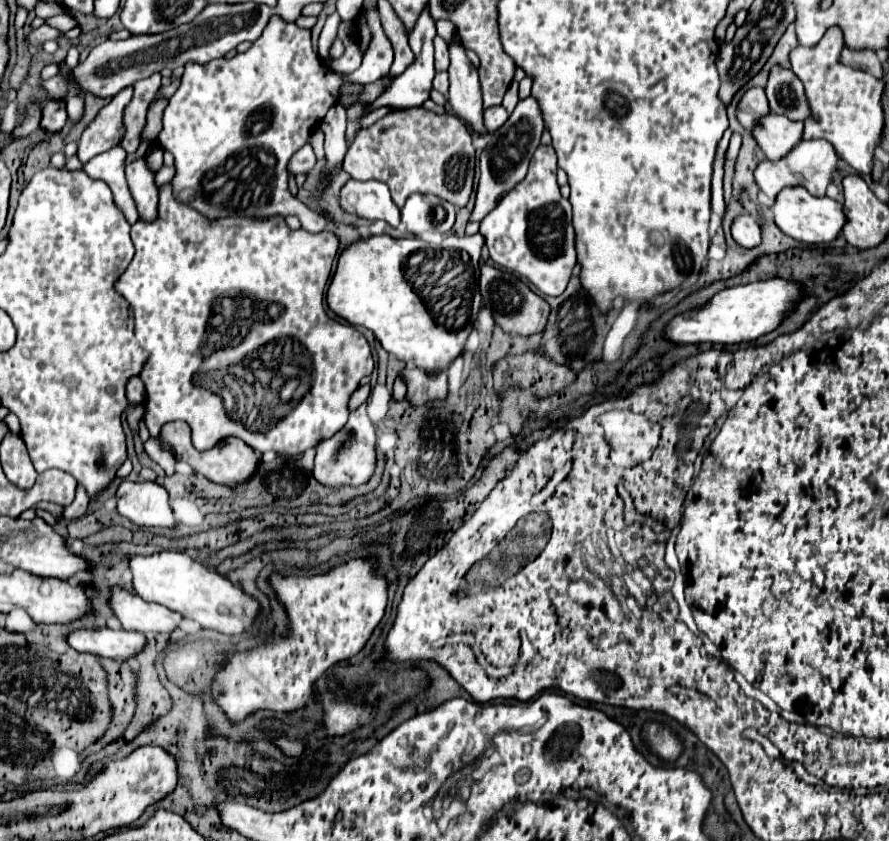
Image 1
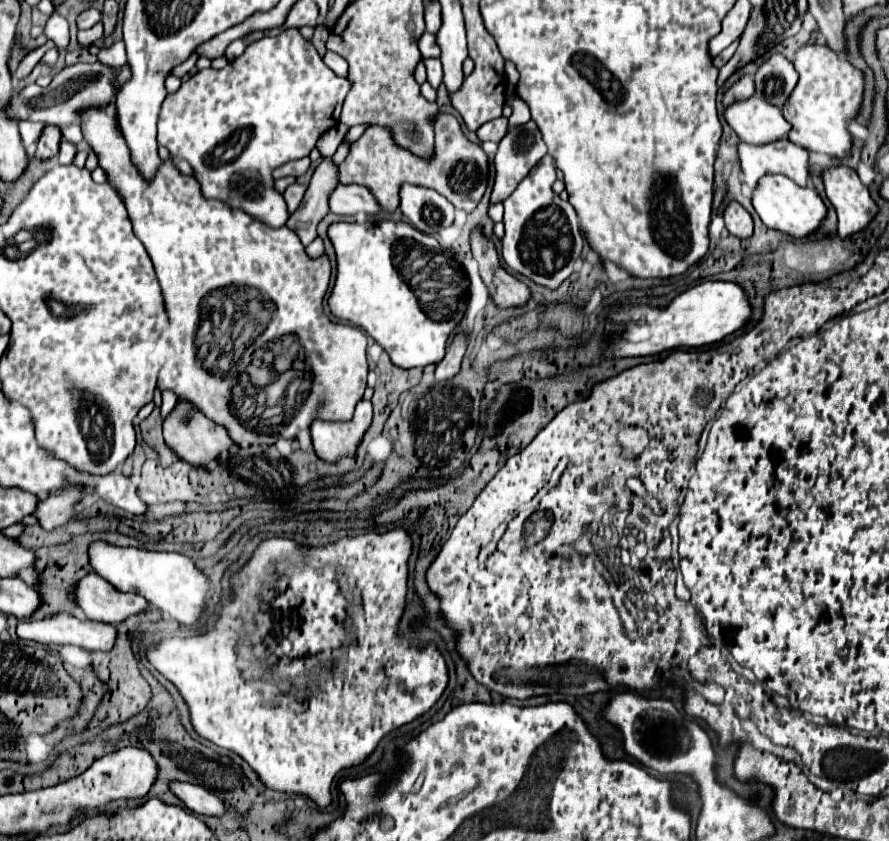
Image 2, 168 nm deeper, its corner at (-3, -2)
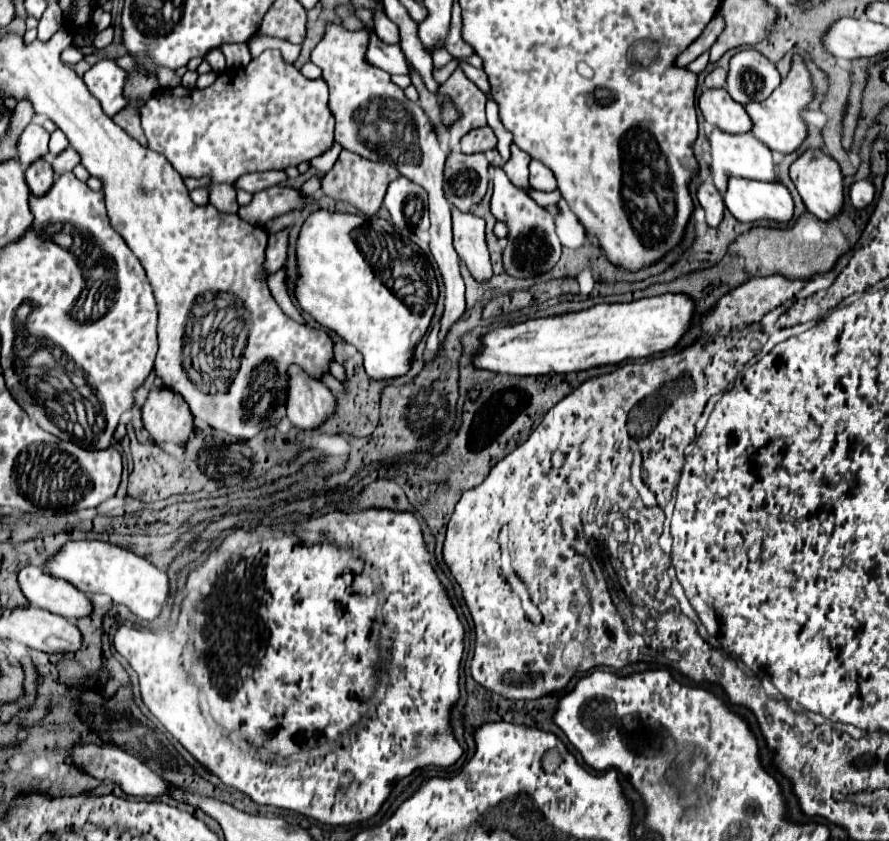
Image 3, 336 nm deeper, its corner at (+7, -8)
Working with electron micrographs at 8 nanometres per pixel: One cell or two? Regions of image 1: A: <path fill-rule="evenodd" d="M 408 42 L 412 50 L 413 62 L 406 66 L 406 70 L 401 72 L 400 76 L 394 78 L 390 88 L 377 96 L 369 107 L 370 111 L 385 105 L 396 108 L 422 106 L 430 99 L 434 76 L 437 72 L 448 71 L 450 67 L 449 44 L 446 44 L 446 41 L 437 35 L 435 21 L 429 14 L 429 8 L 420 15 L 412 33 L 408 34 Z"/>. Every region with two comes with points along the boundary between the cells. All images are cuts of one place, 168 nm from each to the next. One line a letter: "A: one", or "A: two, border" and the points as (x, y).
A: two, border (436, 33), (432, 39), (434, 70), (436, 72)

